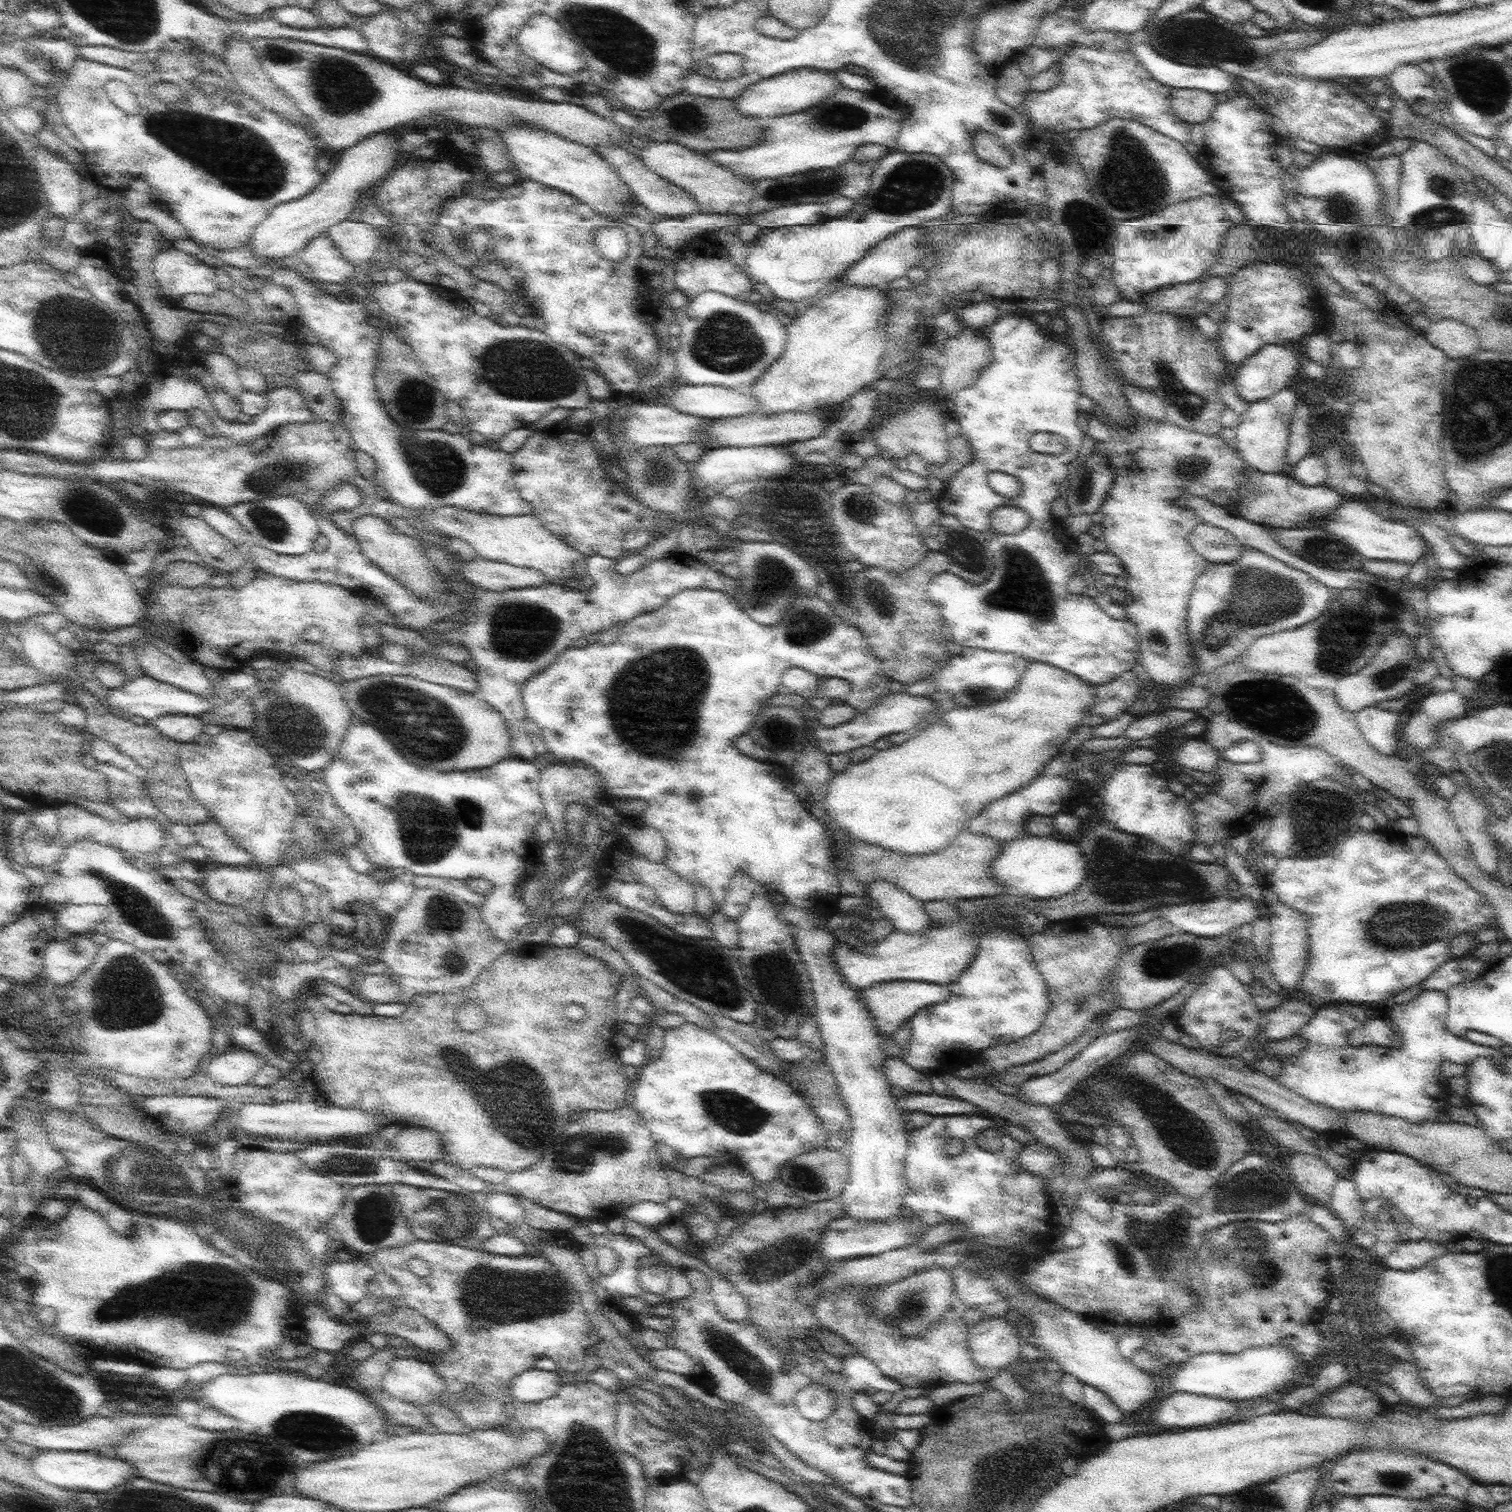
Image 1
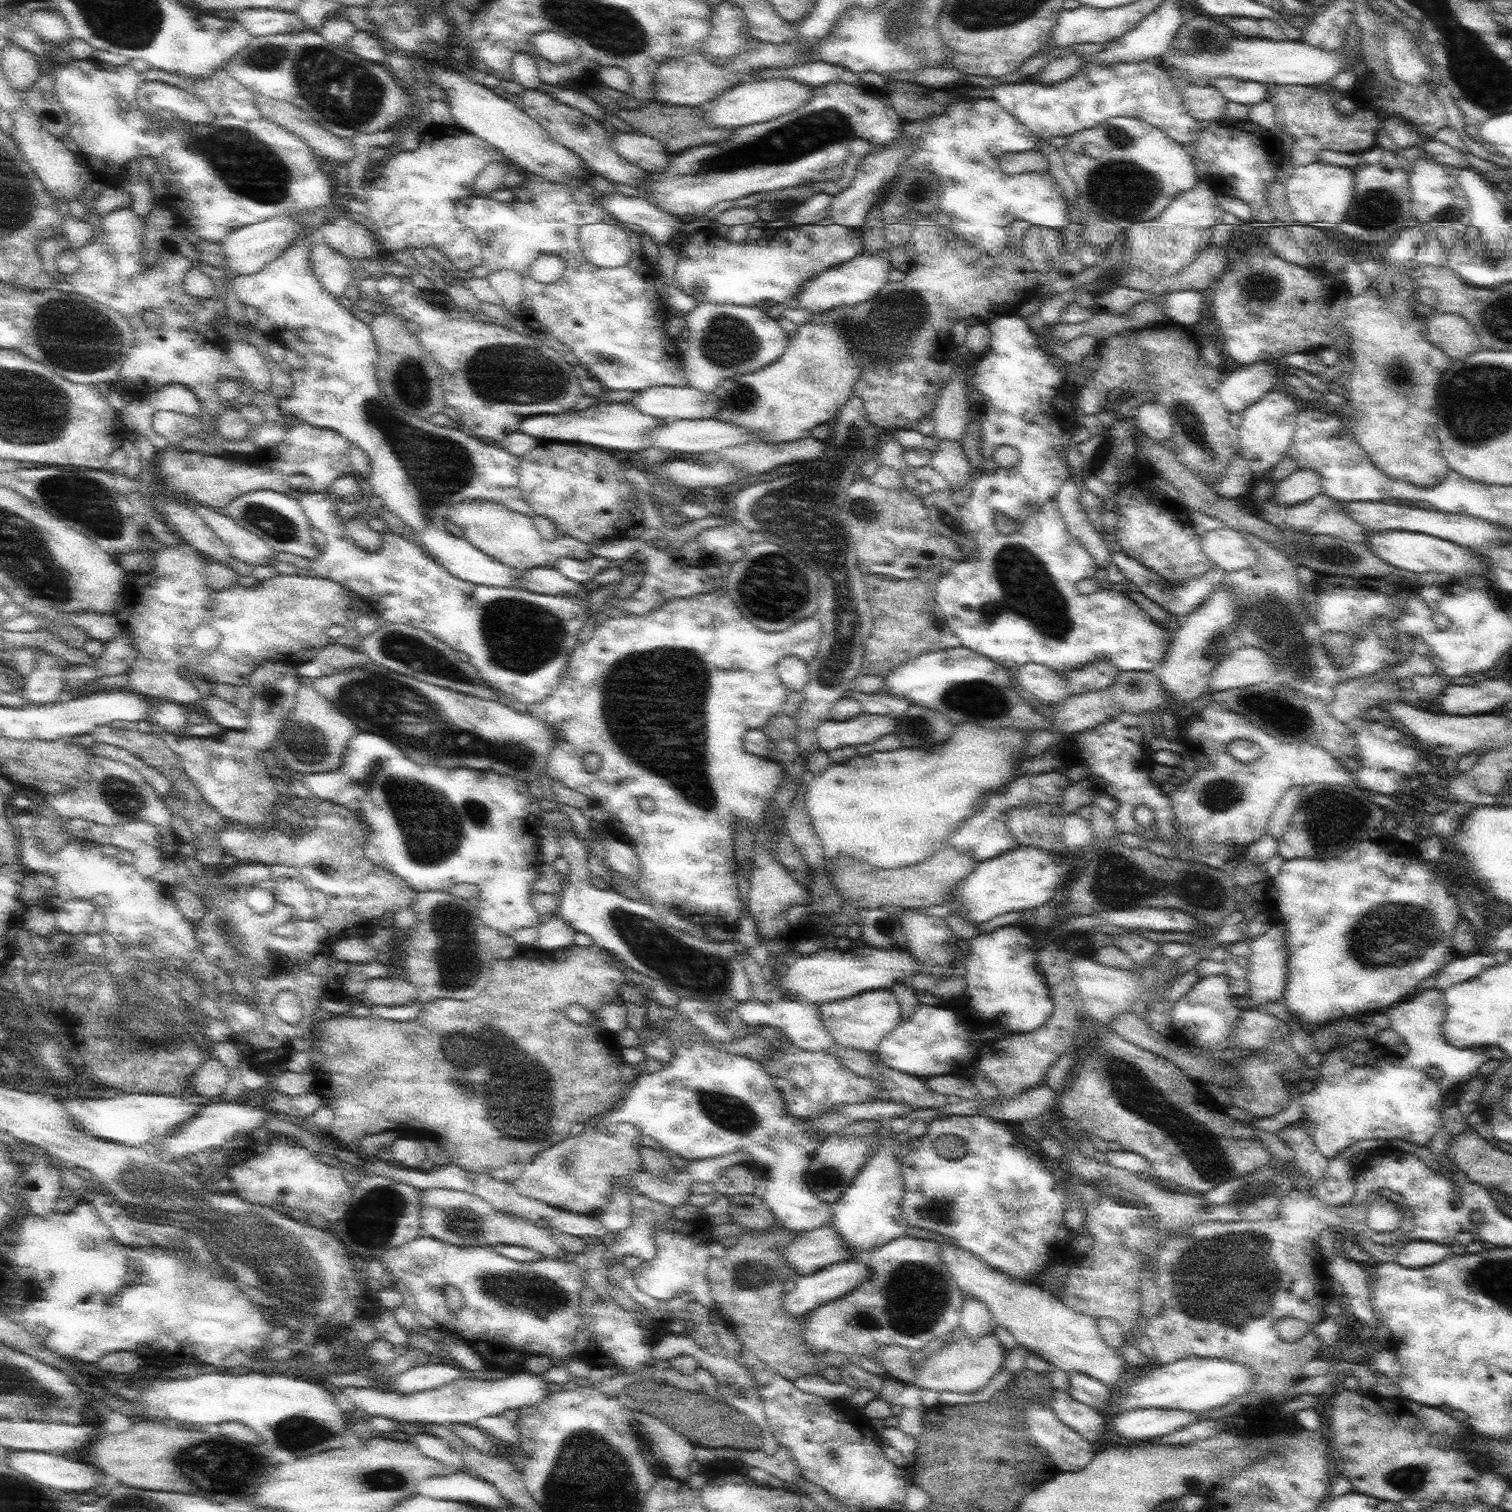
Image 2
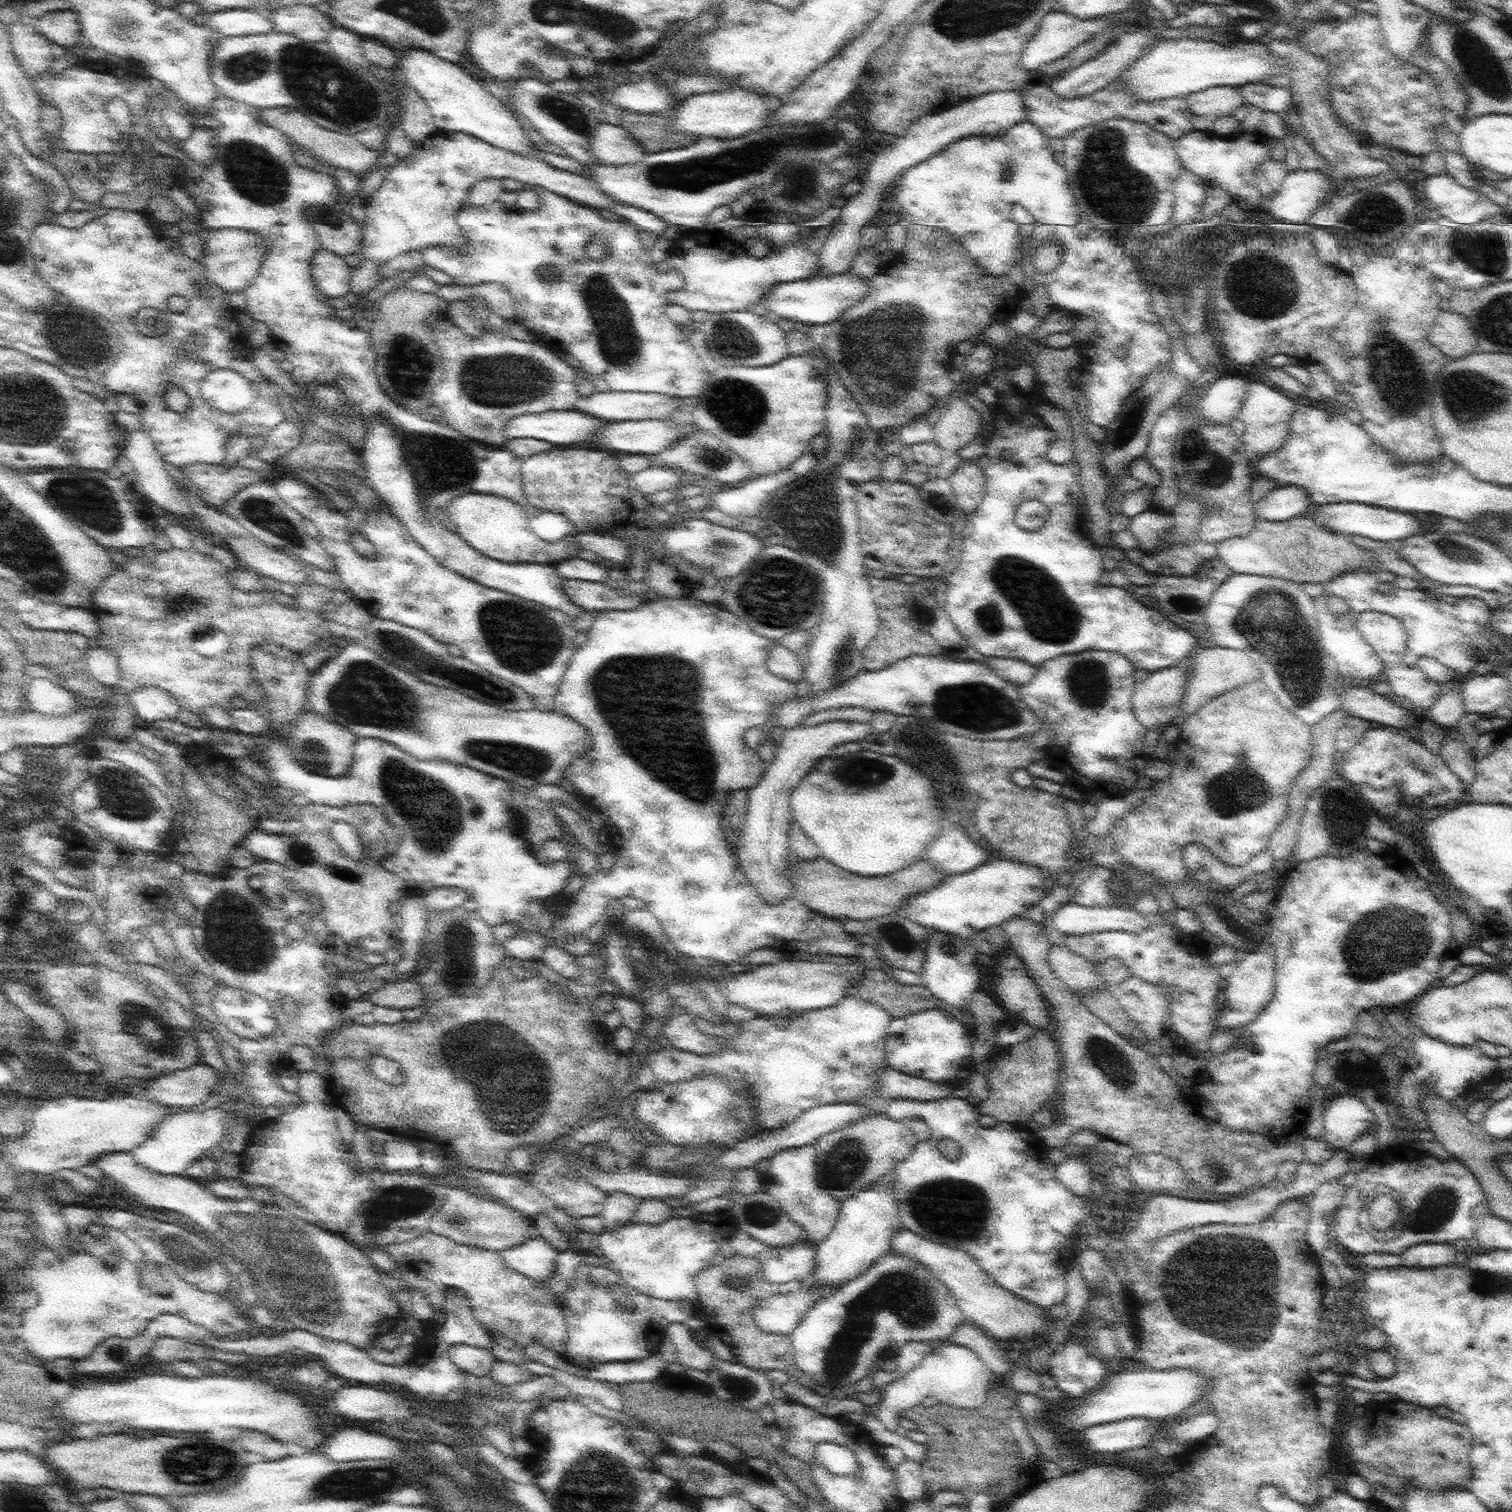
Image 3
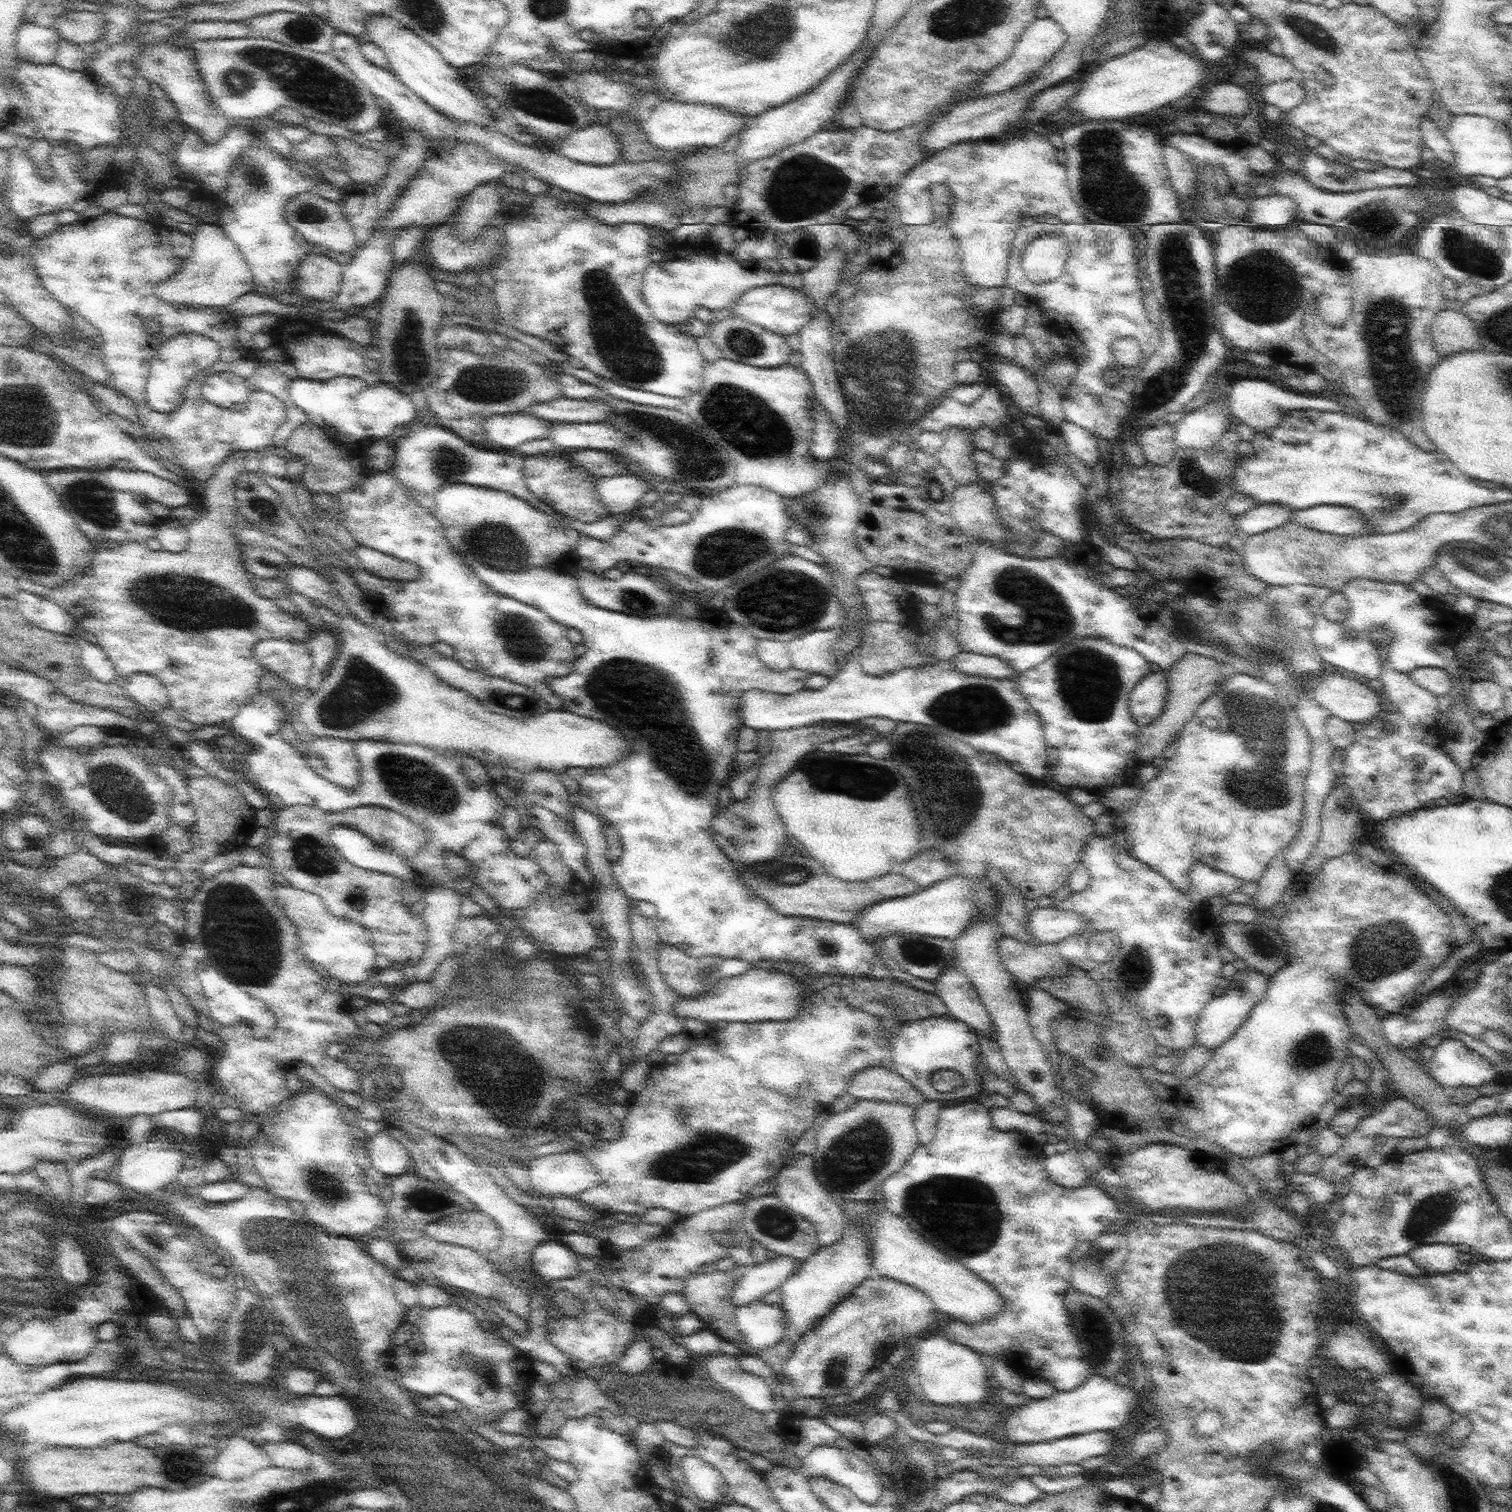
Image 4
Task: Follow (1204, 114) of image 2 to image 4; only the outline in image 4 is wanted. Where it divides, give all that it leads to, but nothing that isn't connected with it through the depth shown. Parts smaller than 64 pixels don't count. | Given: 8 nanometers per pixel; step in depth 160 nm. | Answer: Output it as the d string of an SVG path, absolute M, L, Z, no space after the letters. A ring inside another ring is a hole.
M1228 81L1216 83L1205 89L1197 100L1197 105L1206 108L1215 117L1242 117L1250 113L1250 92L1245 87Z

